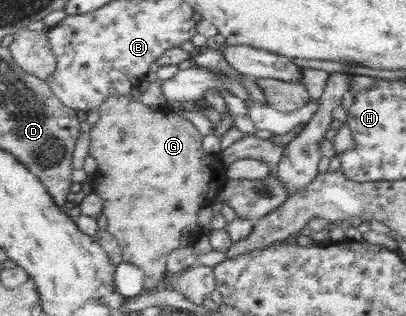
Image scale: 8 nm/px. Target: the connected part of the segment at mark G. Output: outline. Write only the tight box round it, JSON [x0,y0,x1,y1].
[89,96,226,292]

